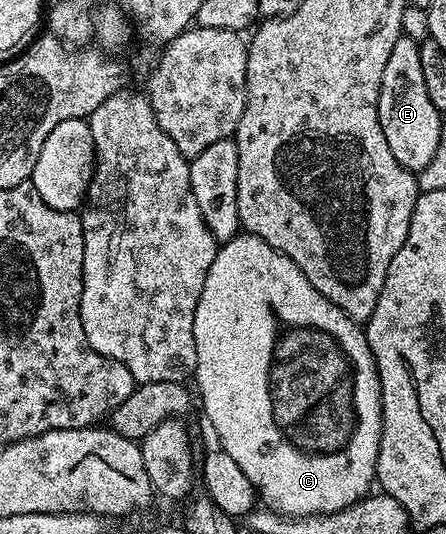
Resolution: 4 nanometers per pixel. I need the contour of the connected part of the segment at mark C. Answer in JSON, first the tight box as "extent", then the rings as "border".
{"extent":[193,232,381,517],"border":[[[246,232],[224,242],[207,271],[203,295],[199,295],[199,303],[195,307],[193,330],[197,352],[195,382],[197,381],[199,405],[205,408],[205,417],[213,424],[213,429],[221,440],[218,441],[219,448],[231,455],[231,459],[235,459],[235,463],[239,463],[239,468],[247,474],[247,479],[251,479],[262,506],[274,509],[284,517],[320,517],[323,513],[337,513],[346,509],[374,488],[381,438],[381,388],[364,328],[343,311],[339,311],[335,303],[319,295],[319,291],[311,287],[307,275],[303,275],[303,271],[299,271],[299,267],[295,267],[295,263],[291,263],[287,255],[275,251],[275,247],[263,243],[263,239]]]}

